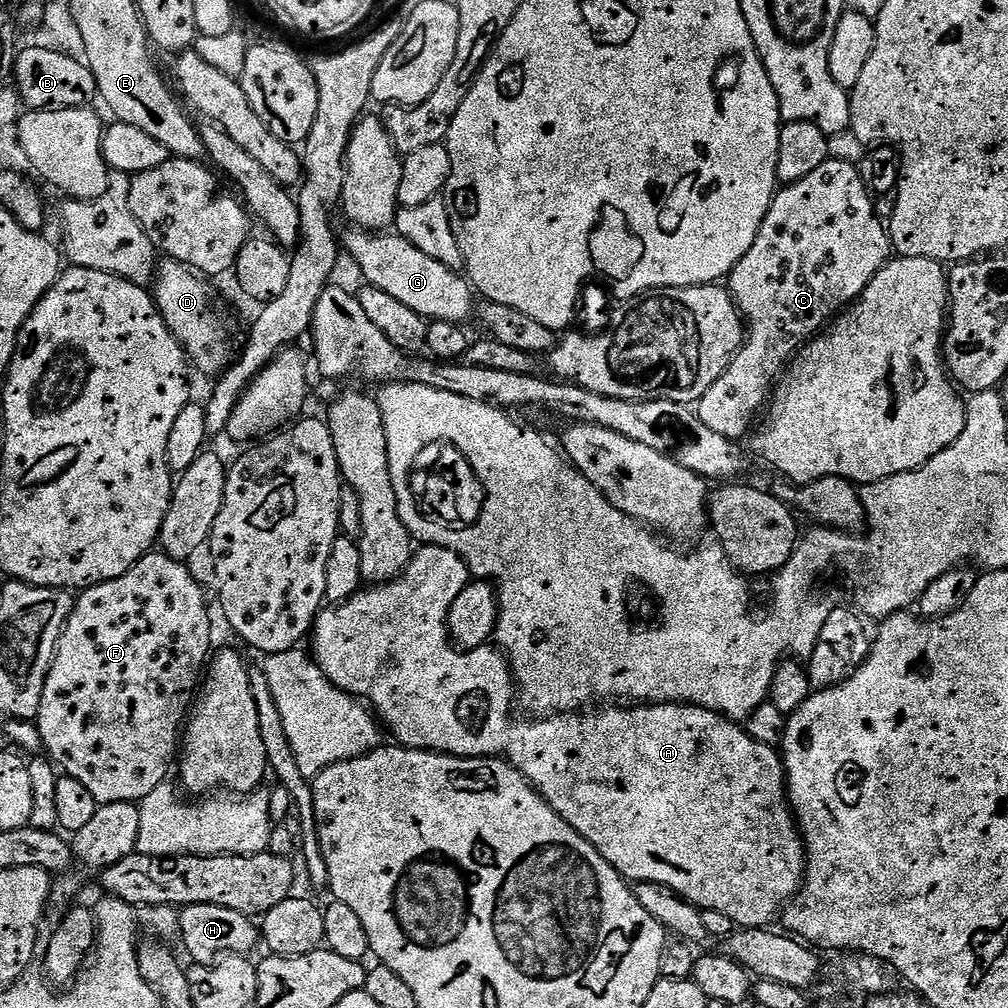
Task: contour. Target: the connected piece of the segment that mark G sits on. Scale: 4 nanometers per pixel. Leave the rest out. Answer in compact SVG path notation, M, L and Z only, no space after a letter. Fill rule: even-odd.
M348 230L352 232L343 233L342 248L345 253L352 255L354 263L360 267L360 272L365 276L367 287L382 290L382 294L390 294L394 298L398 298L398 302L410 306L410 310L414 310L414 314L423 316L429 322L444 320L447 324L463 325L464 320L473 319L474 304L472 308L473 289L470 287L469 281L457 269L442 266L442 262L434 262L434 258L430 258L430 254L426 254L422 250L418 250L408 241L407 235L388 236L392 234L373 234L367 230Z

